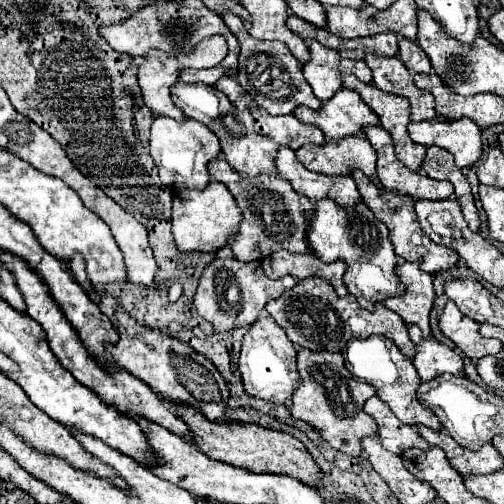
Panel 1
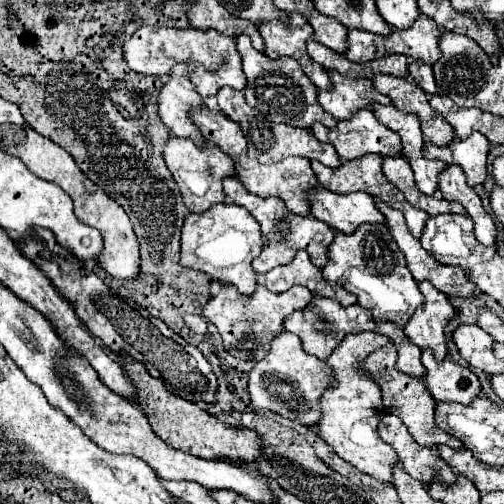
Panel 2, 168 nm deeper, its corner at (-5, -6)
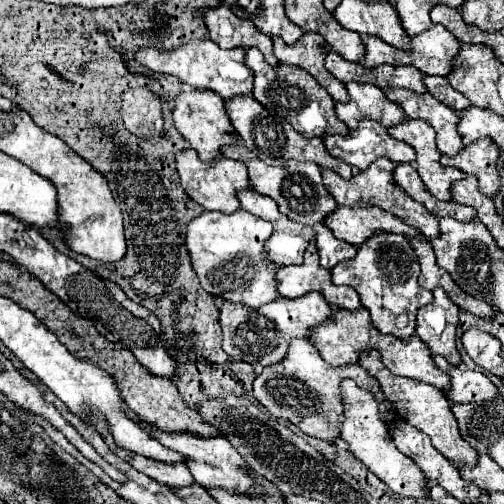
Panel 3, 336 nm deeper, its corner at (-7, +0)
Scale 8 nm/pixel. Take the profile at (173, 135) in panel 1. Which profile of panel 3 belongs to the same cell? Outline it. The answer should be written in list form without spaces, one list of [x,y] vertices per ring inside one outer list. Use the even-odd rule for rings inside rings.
[[[184,149],[180,153],[176,153],[176,169],[182,181],[184,191],[204,209],[214,209],[214,211],[222,211],[222,213],[234,213],[236,209],[240,209],[236,191],[250,187],[248,183],[248,173],[242,161],[236,159],[226,159],[226,157],[218,157],[212,163],[210,161],[200,161],[194,149]]]

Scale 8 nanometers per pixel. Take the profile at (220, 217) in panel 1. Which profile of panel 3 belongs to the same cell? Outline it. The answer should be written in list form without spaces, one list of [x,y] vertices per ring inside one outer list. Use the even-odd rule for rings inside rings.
[[[246,209],[224,215],[220,211],[202,211],[188,223],[186,249],[192,267],[202,283],[202,287],[234,303],[244,303],[254,309],[278,299],[276,291],[276,265],[266,259],[264,243],[272,235],[272,225]]]

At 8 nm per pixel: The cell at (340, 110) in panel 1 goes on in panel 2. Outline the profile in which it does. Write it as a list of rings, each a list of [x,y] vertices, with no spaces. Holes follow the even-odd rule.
[[[358,111],[352,119],[340,121],[334,129],[324,127],[322,123],[314,123],[312,133],[314,133],[314,137],[316,137],[318,141],[334,145],[334,149],[336,149],[336,153],[340,155],[342,161],[360,159],[360,157],[364,157],[364,155],[368,155],[368,153],[376,153],[376,155],[382,155],[382,157],[400,157],[400,155],[402,155],[400,137],[398,137],[394,131],[390,131],[388,127],[380,125],[378,119],[374,119],[374,113],[372,113],[372,111]]]

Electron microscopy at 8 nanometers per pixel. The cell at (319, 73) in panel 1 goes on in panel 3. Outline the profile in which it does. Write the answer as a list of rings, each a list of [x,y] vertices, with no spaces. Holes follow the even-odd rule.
[[[350,81],[346,83],[350,101],[348,103],[336,103],[336,117],[344,121],[350,129],[358,127],[358,121],[364,117],[372,117],[380,121],[384,127],[396,125],[404,119],[404,111],[394,101],[388,101],[382,89],[376,89],[376,85],[370,83],[358,83]]]

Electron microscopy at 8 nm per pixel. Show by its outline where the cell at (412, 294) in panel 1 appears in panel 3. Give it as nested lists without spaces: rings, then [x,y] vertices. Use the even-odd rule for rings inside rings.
[[[434,289],[432,295],[434,303],[418,309],[416,335],[434,355],[442,355],[452,365],[458,365],[460,353],[456,349],[456,327],[460,309],[450,301],[444,289]]]

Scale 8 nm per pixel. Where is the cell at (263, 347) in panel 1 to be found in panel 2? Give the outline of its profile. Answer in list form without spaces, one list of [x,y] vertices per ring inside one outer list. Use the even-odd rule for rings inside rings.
[[[284,331],[284,335],[274,339],[270,355],[254,365],[248,381],[248,391],[254,409],[268,409],[280,417],[298,421],[300,425],[314,427],[322,417],[320,397],[328,387],[334,387],[334,383],[334,371],[324,361],[304,353],[302,343],[294,333]]]

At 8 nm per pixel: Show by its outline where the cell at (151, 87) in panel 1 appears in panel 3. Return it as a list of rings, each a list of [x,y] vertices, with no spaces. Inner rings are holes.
[[[190,89],[190,91],[180,91],[178,97],[174,99],[174,109],[172,109],[172,119],[180,135],[190,143],[192,149],[198,151],[198,157],[204,161],[212,161],[220,155],[220,147],[232,145],[238,139],[238,133],[234,131],[232,123],[228,121],[226,109],[224,109],[224,99],[212,91],[200,91],[200,89]]]

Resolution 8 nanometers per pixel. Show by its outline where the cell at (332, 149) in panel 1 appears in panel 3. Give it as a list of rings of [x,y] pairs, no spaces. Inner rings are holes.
[[[386,157],[376,159],[368,169],[358,171],[354,177],[350,179],[342,179],[340,175],[332,173],[330,169],[322,171],[322,179],[324,179],[324,187],[328,189],[328,193],[336,199],[338,205],[354,205],[358,201],[370,201],[372,205],[378,205],[382,209],[386,209],[388,213],[400,217],[402,221],[406,221],[408,225],[416,227],[426,239],[438,237],[438,219],[432,217],[432,213],[428,213],[424,207],[420,207],[420,203],[416,203],[402,187],[394,185],[392,181],[392,171],[394,171],[394,163],[388,161]]]

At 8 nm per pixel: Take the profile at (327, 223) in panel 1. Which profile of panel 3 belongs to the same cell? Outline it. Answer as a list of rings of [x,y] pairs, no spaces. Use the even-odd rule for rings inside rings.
[[[376,231],[362,245],[354,259],[348,259],[332,269],[332,283],[350,285],[358,291],[362,305],[370,311],[372,325],[382,333],[392,333],[408,339],[416,329],[416,311],[432,303],[432,293],[418,287],[420,263],[410,247],[410,241],[396,233]]]

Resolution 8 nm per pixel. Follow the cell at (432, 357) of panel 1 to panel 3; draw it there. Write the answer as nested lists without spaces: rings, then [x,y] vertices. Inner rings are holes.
[[[434,355],[432,357],[436,367],[444,373],[450,375],[452,383],[450,389],[446,391],[446,399],[454,403],[482,403],[486,399],[496,397],[496,387],[494,383],[482,373],[482,371],[472,371],[460,365],[450,365],[444,357]]]

